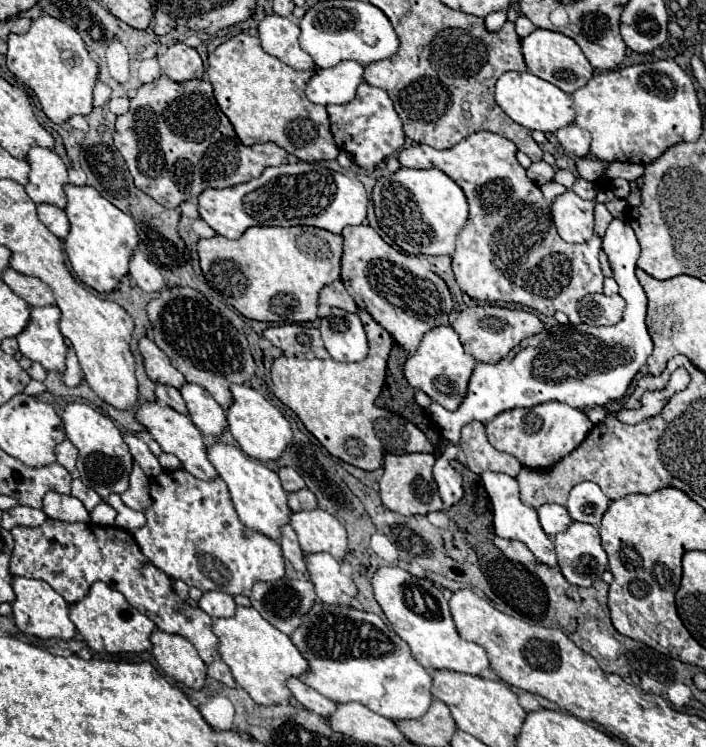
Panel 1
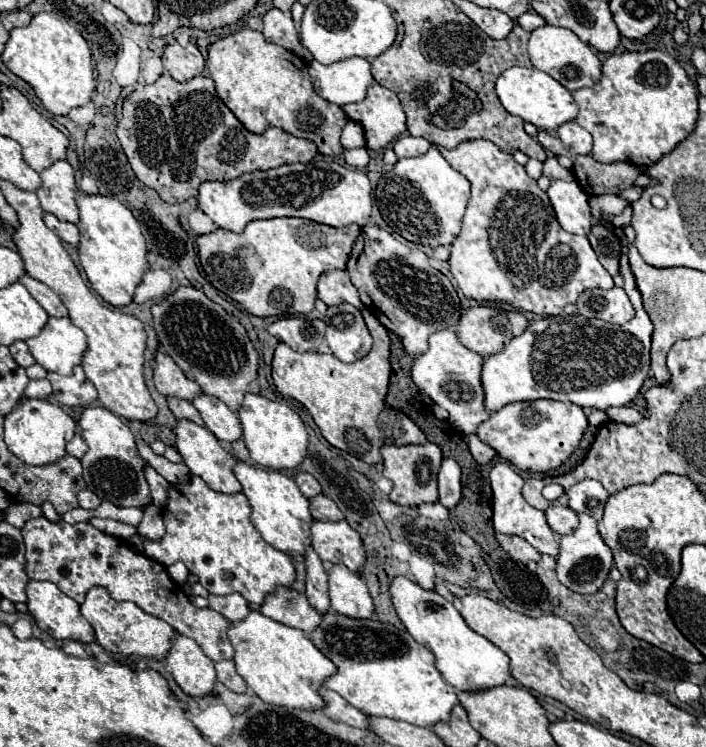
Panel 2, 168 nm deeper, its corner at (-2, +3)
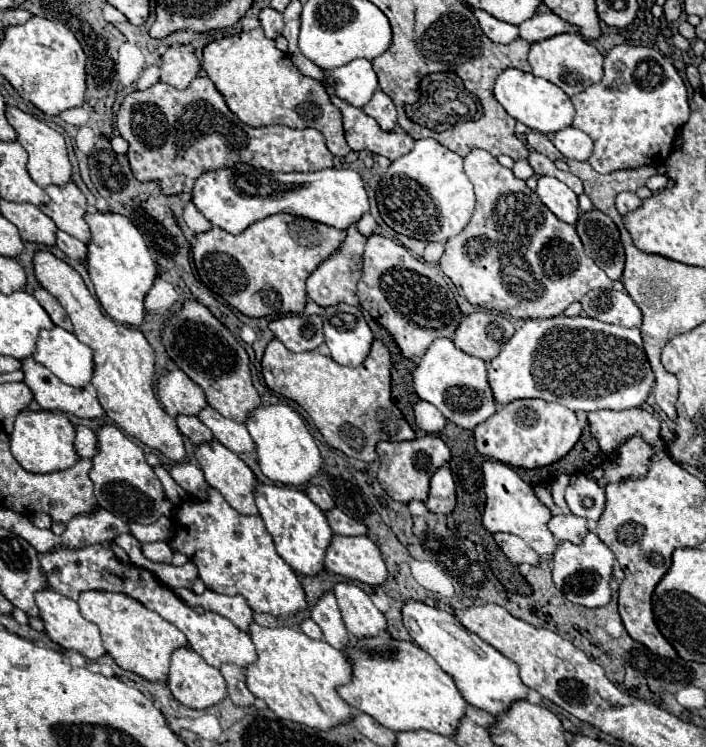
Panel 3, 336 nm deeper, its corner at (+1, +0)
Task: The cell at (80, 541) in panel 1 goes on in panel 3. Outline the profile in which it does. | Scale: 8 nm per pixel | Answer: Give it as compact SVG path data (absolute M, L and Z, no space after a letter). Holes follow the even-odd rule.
M93 544L79 550L59 546L51 552L39 554L41 574L47 578L47 588L55 590L71 600L77 600L81 592L87 590L103 590L103 592L121 592L135 600L139 600L145 608L157 612L161 618L177 626L185 636L191 648L213 668L219 668L221 664L233 662L237 666L247 666L253 660L257 660L255 646L247 632L233 626L227 618L215 614L215 612L203 612L197 614L191 606L187 606L167 584L163 584L153 572L139 568L135 564L123 562L115 556L115 552L109 548L109 544Z

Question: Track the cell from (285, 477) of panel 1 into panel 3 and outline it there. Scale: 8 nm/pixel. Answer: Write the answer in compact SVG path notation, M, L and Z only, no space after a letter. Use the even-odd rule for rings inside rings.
M307 484L305 494L307 494L307 496L311 498L311 502L315 502L321 510L329 510L329 508L333 508L333 500L331 500L331 496L325 492L325 488L321 488L321 486L313 486L313 484Z

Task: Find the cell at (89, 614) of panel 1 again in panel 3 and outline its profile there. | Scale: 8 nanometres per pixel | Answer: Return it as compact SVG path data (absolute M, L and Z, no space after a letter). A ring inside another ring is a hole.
M89 590L79 596L79 608L85 620L99 626L105 652L123 668L131 670L147 680L167 680L171 652L179 646L187 646L187 638L173 624L163 620L159 614L147 610L141 602L111 592Z

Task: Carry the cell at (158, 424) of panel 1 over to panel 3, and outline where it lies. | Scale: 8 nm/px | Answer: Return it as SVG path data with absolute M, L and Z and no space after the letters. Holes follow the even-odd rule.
M211 440L211 442L205 442L205 444L197 444L195 446L195 458L205 474L205 480L211 488L217 488L223 498L241 514L257 514L257 506L255 506L255 500L253 500L253 488L255 488L255 476L253 472L249 470L249 466L235 454L231 452L229 448L225 448L223 444L219 444L217 440Z

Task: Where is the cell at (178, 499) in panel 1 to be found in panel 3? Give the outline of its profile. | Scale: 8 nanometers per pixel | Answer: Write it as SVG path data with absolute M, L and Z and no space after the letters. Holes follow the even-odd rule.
M209 488L209 498L183 500L175 510L175 534L169 540L173 552L183 552L199 568L205 586L219 594L241 594L253 612L287 618L307 606L297 574L275 552L273 540L259 516L247 516L231 508L225 498Z

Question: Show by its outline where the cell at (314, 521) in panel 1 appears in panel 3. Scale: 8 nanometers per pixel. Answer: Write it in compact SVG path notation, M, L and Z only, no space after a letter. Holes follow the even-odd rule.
M333 534L323 562L327 572L369 586L383 584L387 578L381 552L367 536Z

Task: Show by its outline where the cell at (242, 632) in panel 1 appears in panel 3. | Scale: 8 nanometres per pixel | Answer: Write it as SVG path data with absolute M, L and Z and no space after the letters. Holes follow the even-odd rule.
M255 622L249 626L249 636L257 648L257 660L245 668L247 688L255 694L255 698L265 700L265 704L283 720L299 722L317 730L329 730L339 722L351 720L351 706L337 696L337 686L347 684L351 680L351 664L341 650L335 650L323 640L311 640L297 628L263 628Z

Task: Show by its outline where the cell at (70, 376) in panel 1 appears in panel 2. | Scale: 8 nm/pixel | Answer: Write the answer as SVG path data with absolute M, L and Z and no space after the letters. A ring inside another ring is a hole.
M76 367L74 373L68 377L62 377L58 373L48 373L46 379L52 383L54 399L62 405L88 407L98 399L96 389L92 381L88 381L88 377L84 375L82 367Z

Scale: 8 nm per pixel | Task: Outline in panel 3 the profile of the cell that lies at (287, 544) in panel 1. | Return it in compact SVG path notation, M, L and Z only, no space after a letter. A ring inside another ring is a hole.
M323 592L319 596L317 604L311 608L311 618L323 630L325 642L329 642L333 648L345 648L349 636L347 636L347 628L341 620L341 612L337 608L337 600L335 600L333 592Z

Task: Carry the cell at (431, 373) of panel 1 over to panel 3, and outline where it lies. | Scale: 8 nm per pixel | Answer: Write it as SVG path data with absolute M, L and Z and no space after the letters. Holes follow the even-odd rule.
M449 338L433 340L431 348L425 352L413 372L413 386L421 400L433 404L447 420L459 428L473 430L477 424L495 414L495 400L487 382L485 362L465 354Z

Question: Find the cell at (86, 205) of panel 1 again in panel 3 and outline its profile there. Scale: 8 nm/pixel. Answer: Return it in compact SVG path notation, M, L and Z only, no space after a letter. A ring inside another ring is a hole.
M87 212L85 222L91 230L85 264L101 306L113 320L139 326L145 318L143 298L157 276L155 260L151 258L141 232L129 218L117 212Z

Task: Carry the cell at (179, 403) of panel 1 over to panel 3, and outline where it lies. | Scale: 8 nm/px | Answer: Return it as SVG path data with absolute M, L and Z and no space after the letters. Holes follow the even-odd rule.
M179 414L179 416L177 416L177 426L179 426L179 432L181 432L183 436L187 436L193 444L203 444L203 442L213 440L211 430L209 430L197 416Z

